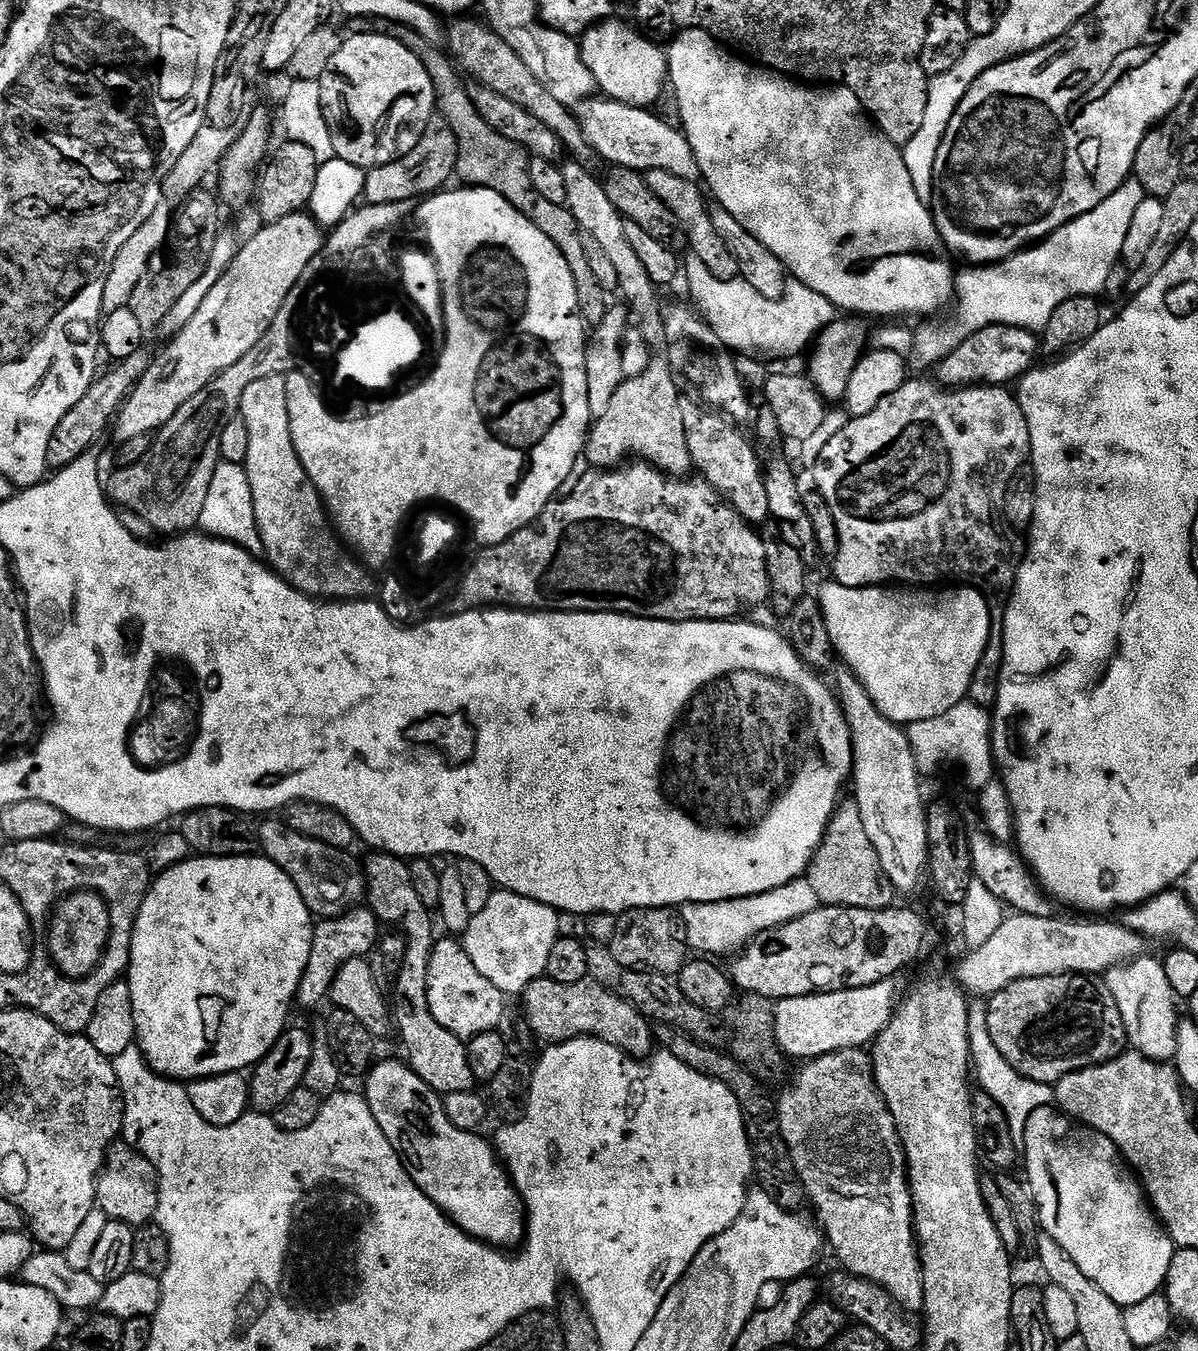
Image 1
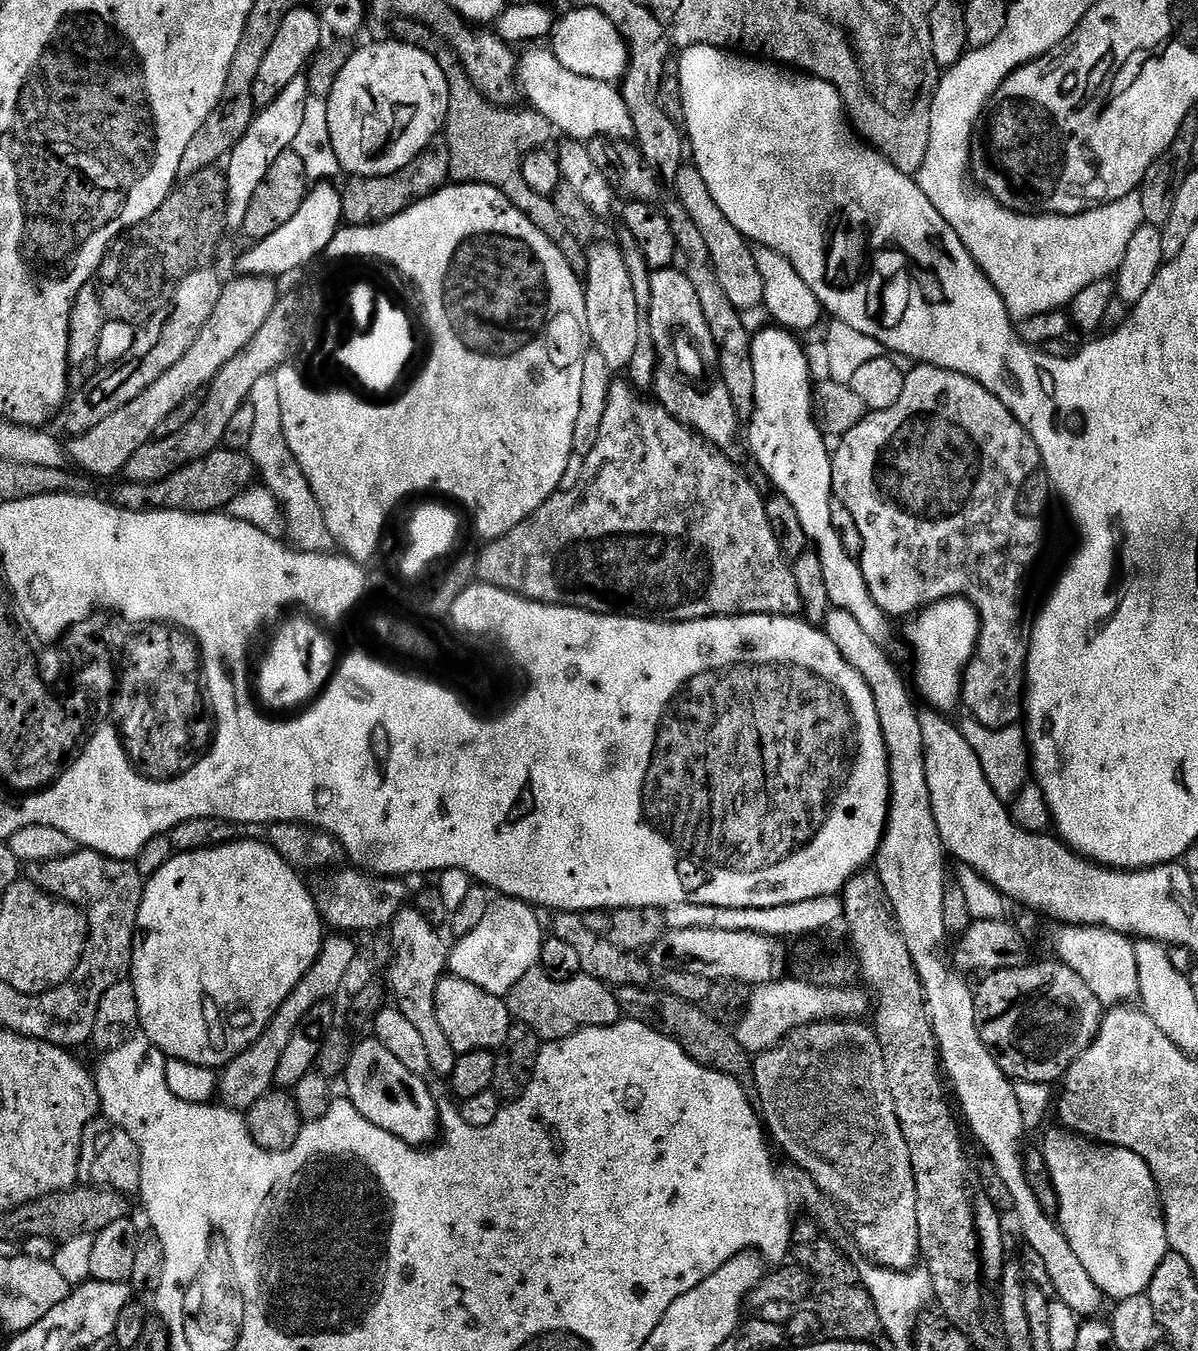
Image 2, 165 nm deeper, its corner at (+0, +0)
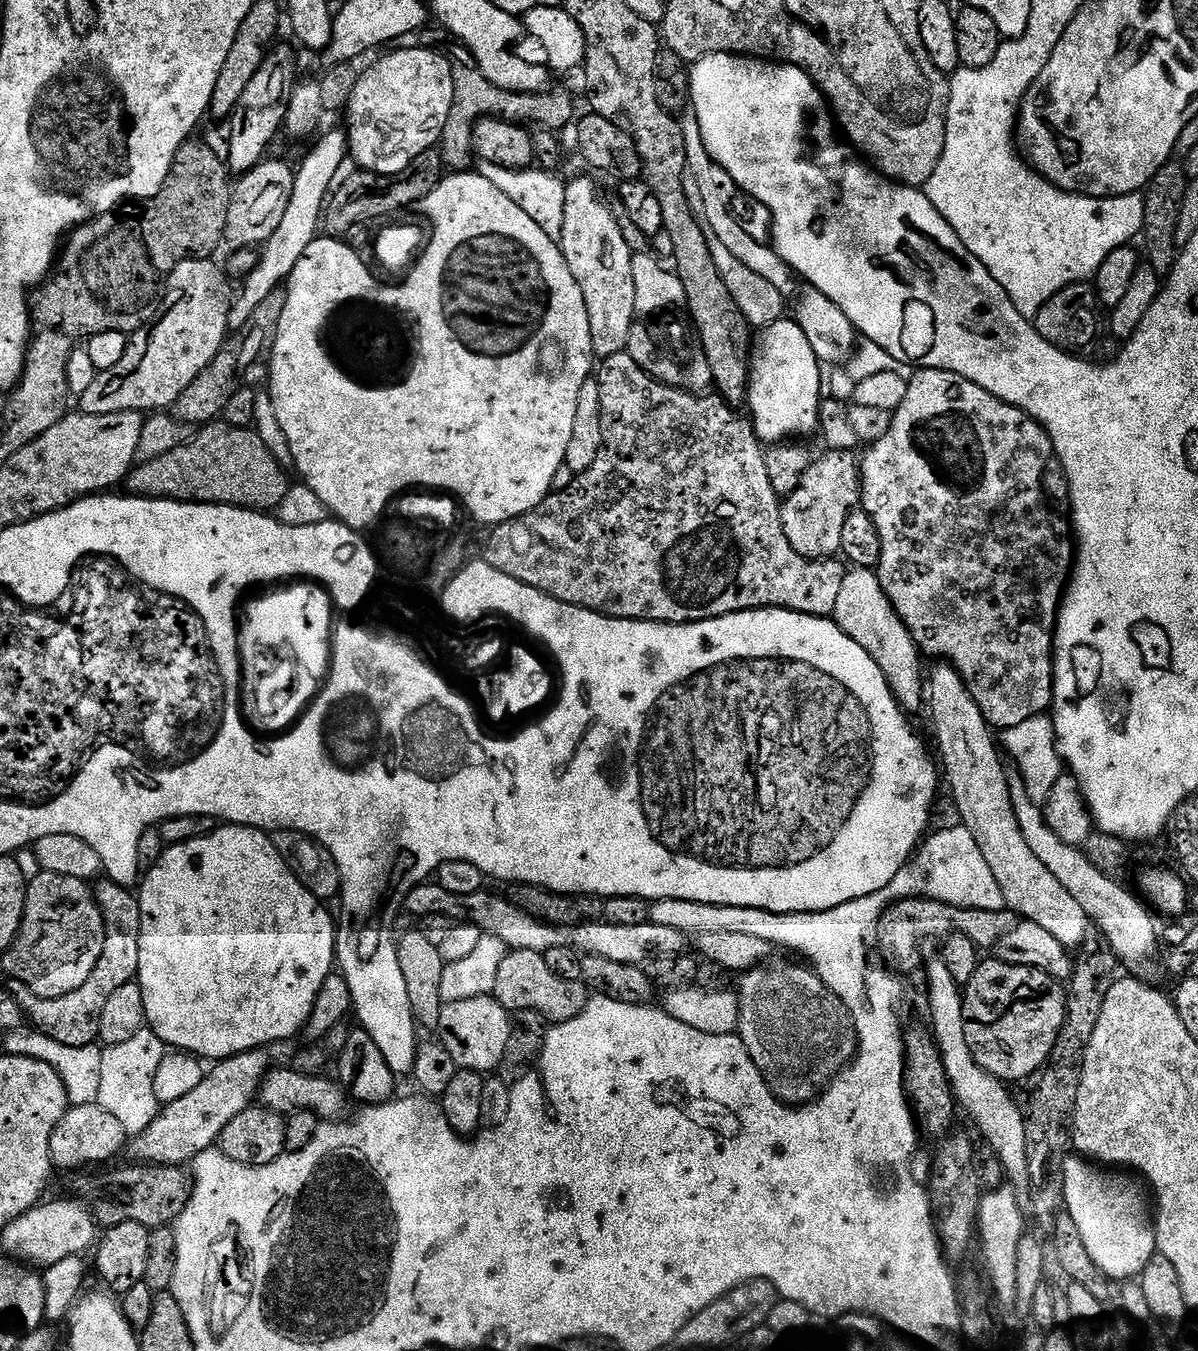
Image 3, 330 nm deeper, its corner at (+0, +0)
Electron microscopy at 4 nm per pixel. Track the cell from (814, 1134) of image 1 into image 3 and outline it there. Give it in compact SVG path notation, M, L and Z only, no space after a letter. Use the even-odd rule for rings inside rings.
M776 959L757 964L739 977L738 1035L750 1058L754 1058L754 1066L758 1066L766 1086L770 1086L770 1090L782 1103L799 1106L815 1100L827 1088L828 1081L852 1063L856 1057L858 1037L850 1010L838 994L828 989L826 982L822 982L822 978L811 967Z

